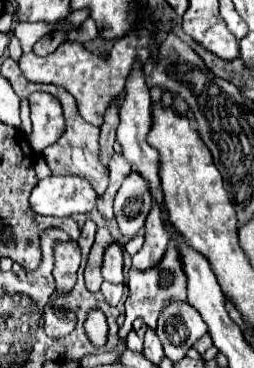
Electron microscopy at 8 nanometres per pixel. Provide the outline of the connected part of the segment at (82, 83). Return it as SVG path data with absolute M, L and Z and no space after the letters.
M145 29L141 33L133 33L125 39L119 39L113 45L113 53L111 53L109 61L93 55L81 43L67 41L65 45L57 47L55 53L45 55L45 57L35 55L33 51L23 53L19 59L19 67L25 75L25 79L29 79L29 81L53 83L53 85L65 87L77 99L79 115L93 125L101 125L109 103L123 91L125 79L129 77L129 71L133 69L133 65L135 63L143 65L149 59L149 39L151 39L151 33Z

